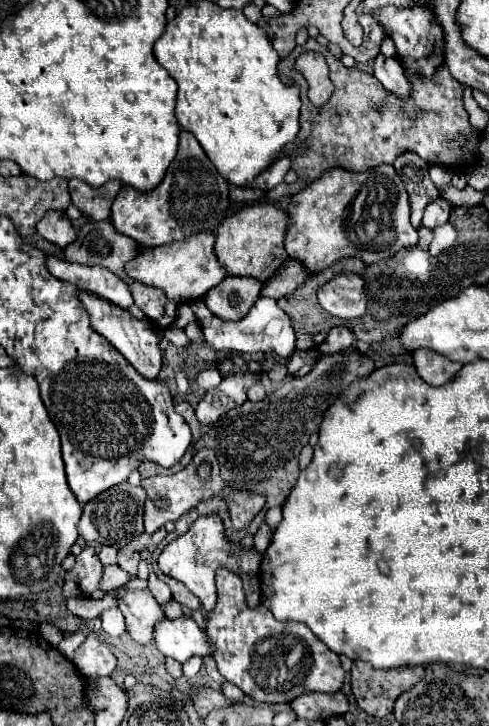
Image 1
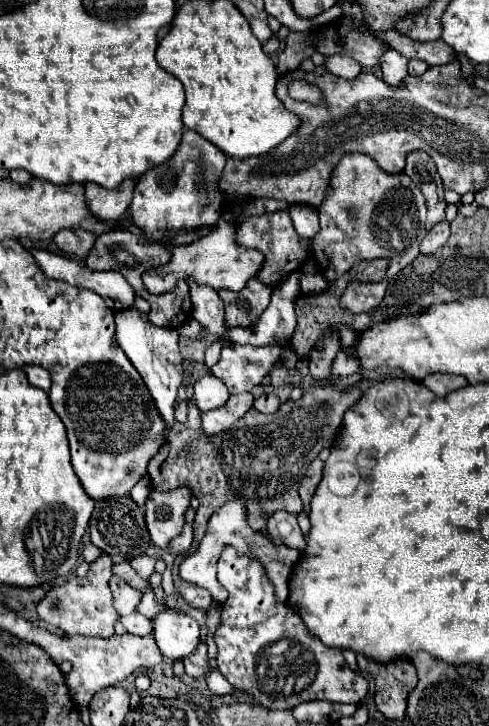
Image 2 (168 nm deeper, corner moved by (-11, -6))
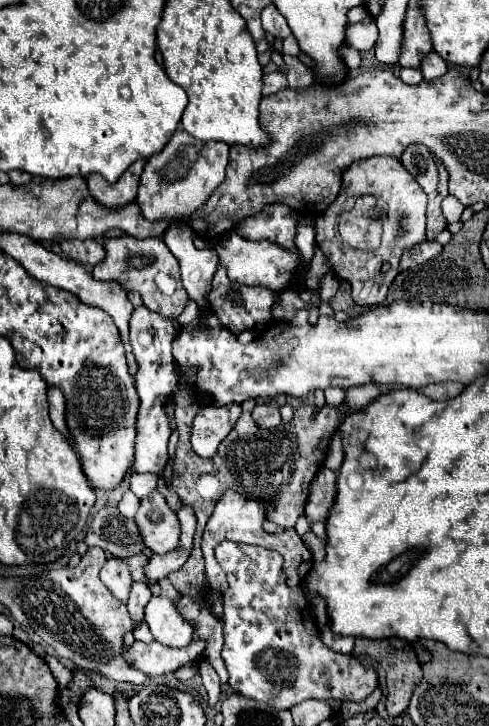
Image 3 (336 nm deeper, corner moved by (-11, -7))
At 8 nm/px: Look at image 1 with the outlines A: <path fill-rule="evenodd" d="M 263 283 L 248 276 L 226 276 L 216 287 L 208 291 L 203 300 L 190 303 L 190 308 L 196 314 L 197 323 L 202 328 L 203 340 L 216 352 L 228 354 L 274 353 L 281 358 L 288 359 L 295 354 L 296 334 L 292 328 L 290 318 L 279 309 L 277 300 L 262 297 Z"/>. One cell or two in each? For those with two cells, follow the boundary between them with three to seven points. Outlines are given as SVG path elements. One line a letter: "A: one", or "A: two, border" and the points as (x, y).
A: two, border (260, 295), (243, 316), (233, 321), (216, 317), (205, 306), (203, 300)

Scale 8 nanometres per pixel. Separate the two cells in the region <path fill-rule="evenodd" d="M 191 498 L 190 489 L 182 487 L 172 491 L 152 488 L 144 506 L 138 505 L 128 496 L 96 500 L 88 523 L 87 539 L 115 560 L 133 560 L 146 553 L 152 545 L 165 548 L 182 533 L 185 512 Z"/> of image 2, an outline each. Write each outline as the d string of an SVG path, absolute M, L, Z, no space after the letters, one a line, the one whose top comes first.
M187 487L172 491L152 488L144 504L144 519L154 546L165 548L182 533L191 498L191 491Z
M116 496L94 502L92 517L88 523L87 539L101 552L115 560L133 560L146 553L152 546L144 519L144 506L135 503L131 497Z

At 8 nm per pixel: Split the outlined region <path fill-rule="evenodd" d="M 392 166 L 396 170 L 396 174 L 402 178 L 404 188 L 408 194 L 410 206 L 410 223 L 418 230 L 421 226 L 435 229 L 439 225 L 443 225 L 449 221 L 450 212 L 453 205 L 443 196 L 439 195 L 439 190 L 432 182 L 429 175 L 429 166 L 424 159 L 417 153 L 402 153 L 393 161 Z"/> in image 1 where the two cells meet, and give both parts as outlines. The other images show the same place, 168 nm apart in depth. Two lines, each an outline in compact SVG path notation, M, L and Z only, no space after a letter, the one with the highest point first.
M402 153L393 161L396 174L402 178L408 194L410 223L418 230L427 205L438 199L439 190L429 175L429 166L417 153Z
M438 196L438 199L432 201L425 210L422 226L428 227L429 229L435 229L439 225L443 225L449 221L450 212L453 205L443 196Z

